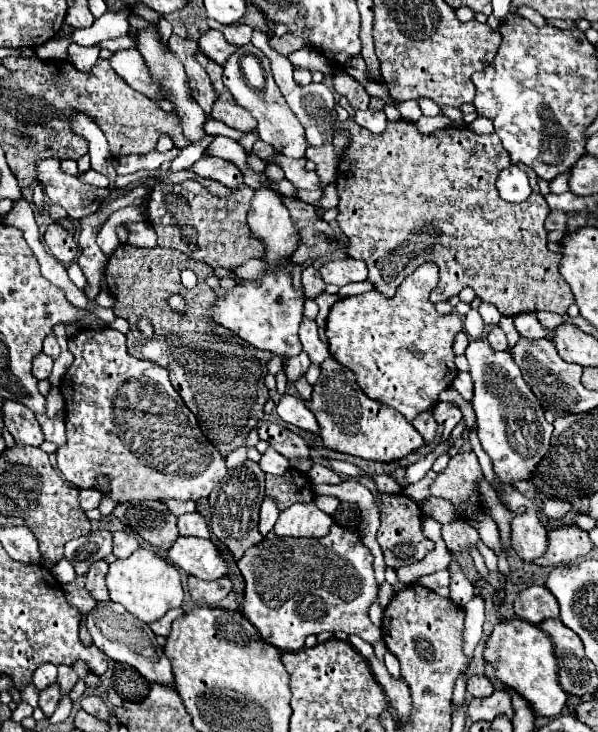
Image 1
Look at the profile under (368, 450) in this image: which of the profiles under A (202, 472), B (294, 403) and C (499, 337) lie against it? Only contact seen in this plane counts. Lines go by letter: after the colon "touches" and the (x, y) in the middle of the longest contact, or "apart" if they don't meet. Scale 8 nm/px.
A: apart
B: touches (313, 415)
C: apart

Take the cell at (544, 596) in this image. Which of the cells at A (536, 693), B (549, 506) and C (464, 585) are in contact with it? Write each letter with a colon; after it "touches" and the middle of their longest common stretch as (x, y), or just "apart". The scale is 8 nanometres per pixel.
A: touches (527, 621)
B: apart
C: apart

